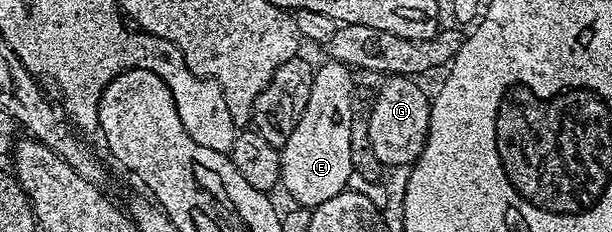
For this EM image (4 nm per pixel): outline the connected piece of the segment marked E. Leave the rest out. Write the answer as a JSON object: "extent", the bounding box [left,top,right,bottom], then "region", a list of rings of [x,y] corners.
{"extent":[279,59,357,208],"region":[[[328,59],[325,64],[314,69],[313,86],[309,90],[309,102],[305,102],[305,114],[301,122],[289,134],[289,142],[279,153],[281,162],[281,188],[292,196],[300,208],[316,208],[329,198],[348,191],[351,171],[351,119],[352,100],[357,95],[357,85],[352,69],[346,64]]]}

